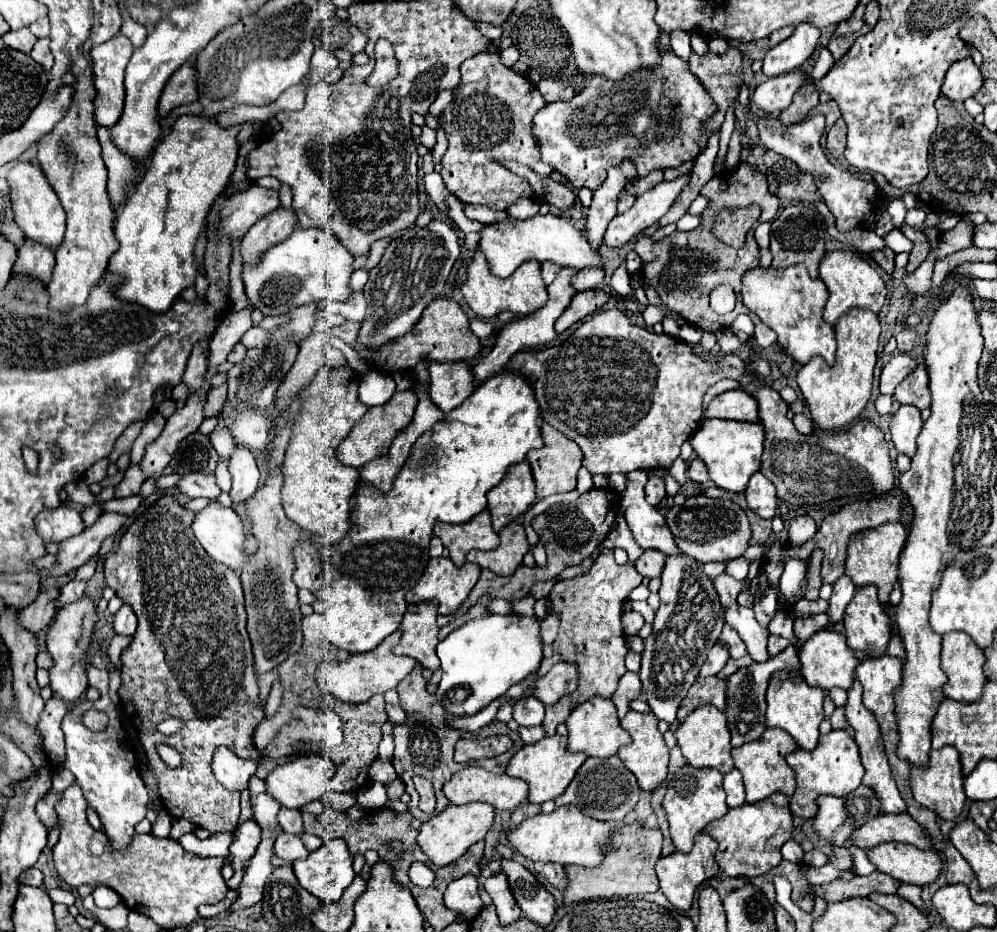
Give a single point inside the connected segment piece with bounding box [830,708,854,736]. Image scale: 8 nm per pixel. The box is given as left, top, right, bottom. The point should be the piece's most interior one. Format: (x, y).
(838, 720)

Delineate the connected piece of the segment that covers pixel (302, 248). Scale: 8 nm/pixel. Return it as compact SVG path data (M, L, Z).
M298 228L290 238L266 250L260 258L258 266L246 266L242 272L242 280L246 286L246 294L250 304L260 310L264 316L280 316L288 314L296 306L320 302L320 300L336 300L336 302L352 302L350 276L354 256L342 242L326 228Z

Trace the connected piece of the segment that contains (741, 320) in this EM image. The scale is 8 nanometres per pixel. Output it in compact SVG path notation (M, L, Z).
M742 314L742 316L738 316L738 318L734 320L732 330L742 330L742 332L746 332L748 336L752 336L752 332L754 332L754 324L752 324L752 320L750 320L746 314Z

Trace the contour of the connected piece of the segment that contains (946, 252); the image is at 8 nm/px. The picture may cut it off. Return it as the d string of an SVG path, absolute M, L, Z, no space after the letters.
M960 222L956 228L946 232L940 238L940 244L938 244L938 250L936 250L936 260L950 256L950 254L954 254L962 248L972 246L972 228L974 226L970 222Z

